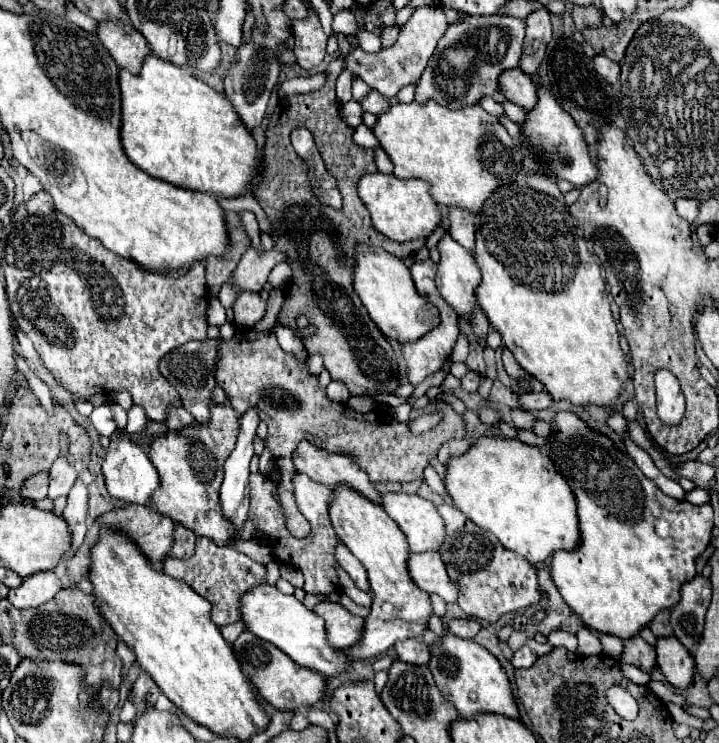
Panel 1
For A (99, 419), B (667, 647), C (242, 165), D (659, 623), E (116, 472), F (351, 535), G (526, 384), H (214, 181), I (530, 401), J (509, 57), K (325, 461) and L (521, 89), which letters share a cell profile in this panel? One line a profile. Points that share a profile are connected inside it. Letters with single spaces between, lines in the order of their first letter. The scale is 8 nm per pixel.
A
B
C H
D
E
F
G
I
J
K
L

